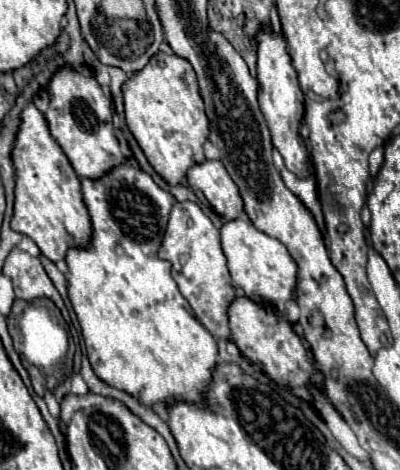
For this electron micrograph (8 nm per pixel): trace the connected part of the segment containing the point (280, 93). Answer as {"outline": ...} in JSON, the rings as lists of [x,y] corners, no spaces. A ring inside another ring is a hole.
{"outline":[[[261,28],[257,32],[257,82],[259,82],[259,106],[265,114],[271,138],[275,148],[281,152],[285,166],[297,174],[299,178],[309,174],[311,162],[307,158],[305,142],[299,134],[299,126],[303,120],[303,92],[299,88],[297,72],[291,64],[291,56],[287,52],[287,40],[283,34],[273,32],[271,28]]]}

